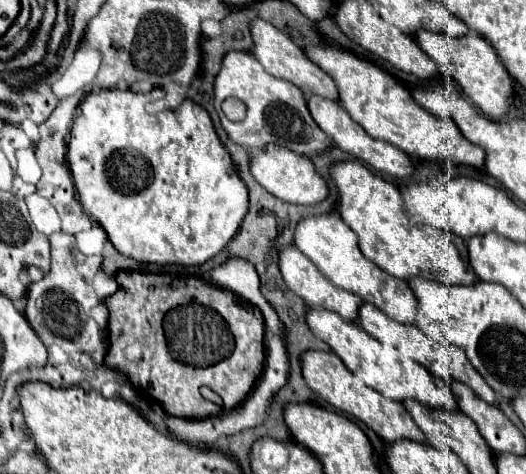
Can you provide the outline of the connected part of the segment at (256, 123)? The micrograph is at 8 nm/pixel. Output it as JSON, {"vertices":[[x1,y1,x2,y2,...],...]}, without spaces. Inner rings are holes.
{"vertices":[[231,51,223,57,221,71,215,79,215,109,219,113,223,129,229,133,231,141,247,147,249,151,259,153,259,149,265,149,267,143,285,145,291,151,297,151,307,157,315,157,331,147,331,139,319,129,319,125,313,121,305,95,291,83,283,79,271,77,253,57,253,53,247,51],[229,97,237,97,245,103,247,115,243,121,229,121,223,111,221,103]]}

